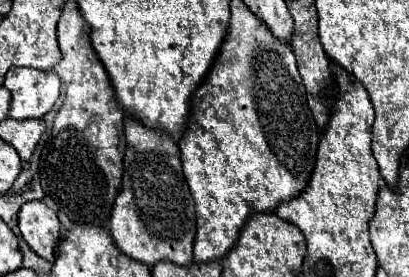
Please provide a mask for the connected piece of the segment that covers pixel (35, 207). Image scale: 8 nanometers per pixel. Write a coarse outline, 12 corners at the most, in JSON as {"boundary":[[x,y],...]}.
{"boundary":[[42,201],[18,215],[22,239],[46,261],[56,259],[60,221]]}

